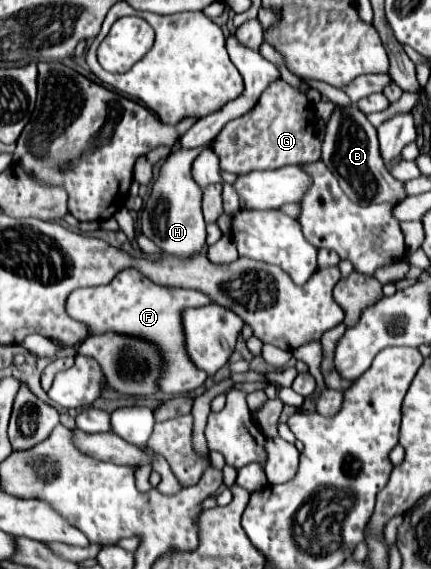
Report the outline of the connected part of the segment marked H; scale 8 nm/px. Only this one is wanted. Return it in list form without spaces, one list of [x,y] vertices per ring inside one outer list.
[[[200,148],[194,150],[174,150],[164,160],[158,178],[154,180],[146,204],[142,208],[142,234],[148,236],[160,250],[172,256],[192,256],[200,252],[206,244],[206,224],[202,218],[202,190],[192,178],[192,162],[200,154]]]

